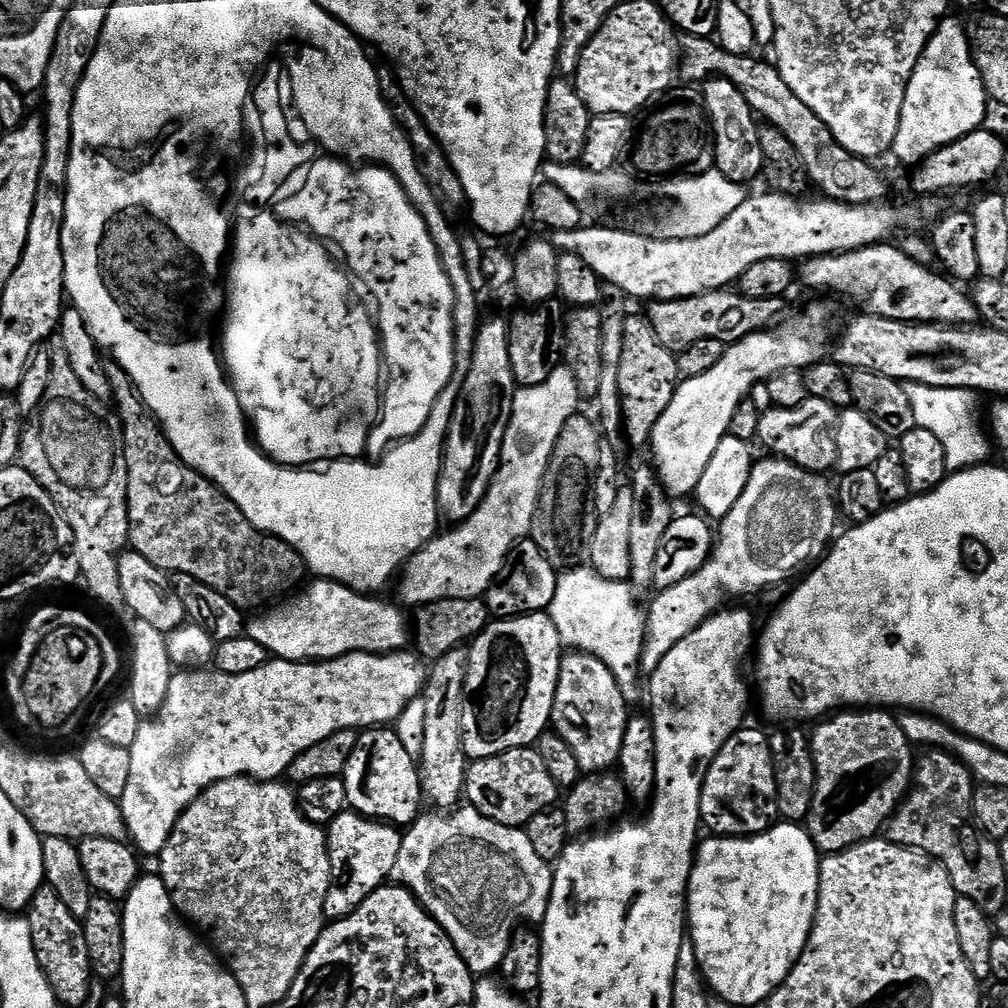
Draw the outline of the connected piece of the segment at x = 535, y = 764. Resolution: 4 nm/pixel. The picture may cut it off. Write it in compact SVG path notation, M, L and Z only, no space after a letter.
M525 746L523 748L511 748L500 756L473 759L467 765L463 795L470 807L478 810L486 818L490 818L494 822L502 822L502 826L524 828L538 814L557 807L562 796L562 789L550 776L550 771L547 770L542 760L542 754L535 747Z

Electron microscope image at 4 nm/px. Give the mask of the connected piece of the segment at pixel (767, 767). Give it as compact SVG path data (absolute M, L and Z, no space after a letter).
M740 728L714 758L702 786L700 819L709 833L720 838L743 838L767 832L781 819L776 801L776 775L769 733Z

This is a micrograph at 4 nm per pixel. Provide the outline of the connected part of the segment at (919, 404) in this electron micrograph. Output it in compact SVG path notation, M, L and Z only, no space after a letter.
M909 383L904 384L904 389L910 398L910 406L914 406L917 425L933 432L946 449L949 469L975 468L991 457L988 455L994 452L994 448L990 443L989 433L976 417L977 393L966 388L935 388Z

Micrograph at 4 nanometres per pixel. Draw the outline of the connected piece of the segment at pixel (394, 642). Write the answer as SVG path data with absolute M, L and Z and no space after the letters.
M316 578L313 581L313 584L305 583L303 587L293 591L287 598L257 611L253 615L256 617L253 620L251 617L247 621L246 635L254 642L258 642L258 645L265 649L269 657L277 660L319 662L333 660L351 652L378 652L381 654L399 652L407 645L404 643L409 643L410 628L407 623L404 625L403 614L405 615L405 613L395 603L387 604L384 600L376 600L380 598L375 595L355 592L345 584L339 584L337 580Z

